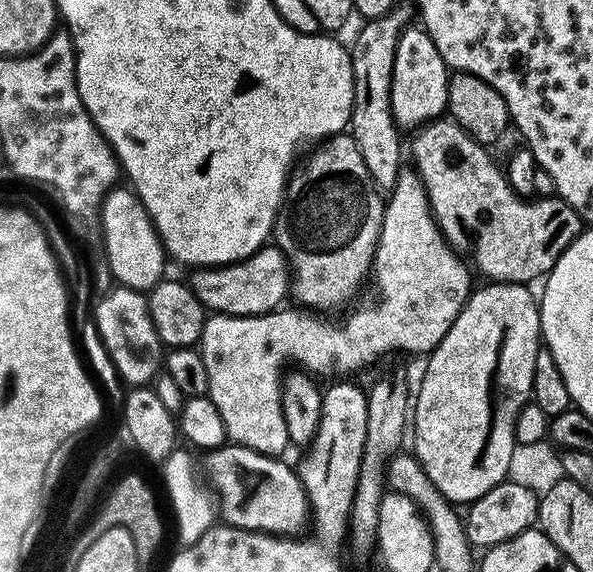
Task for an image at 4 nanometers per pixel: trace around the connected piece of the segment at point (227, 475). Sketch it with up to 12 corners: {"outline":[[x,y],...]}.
{"outline":[[233,442],[204,472],[229,527],[291,538],[312,516],[285,459]]}

